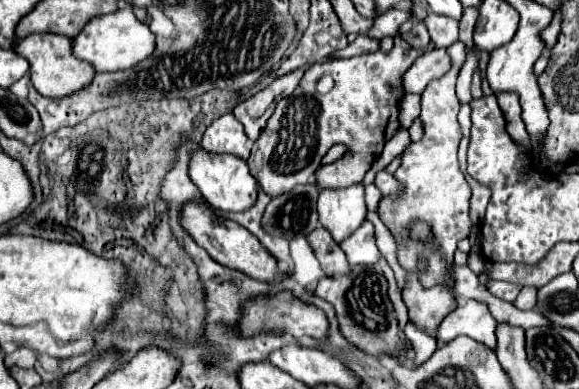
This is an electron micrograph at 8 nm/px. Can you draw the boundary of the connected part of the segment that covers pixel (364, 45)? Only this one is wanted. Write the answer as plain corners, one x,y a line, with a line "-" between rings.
359,35
341,53
333,53
333,57
353,57
353,55
363,55
363,53
375,53
377,49
379,49
379,39
373,39
369,35

